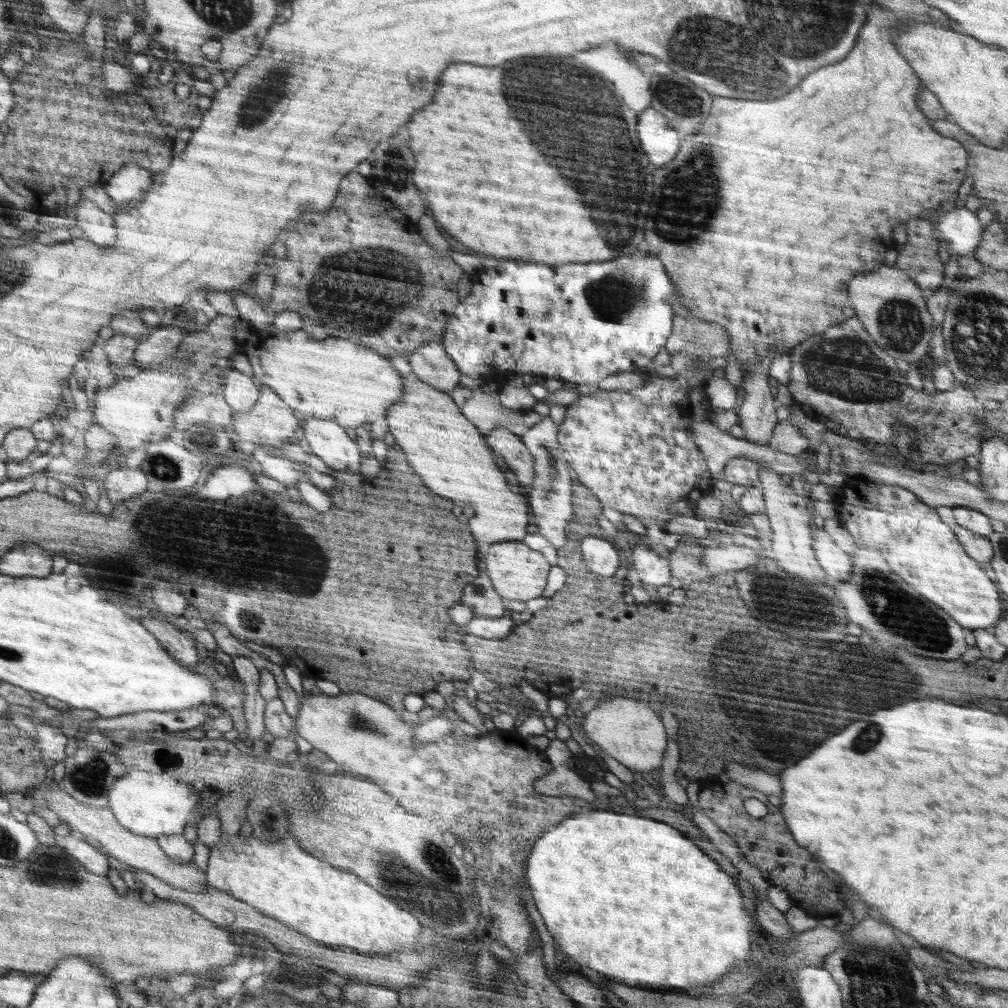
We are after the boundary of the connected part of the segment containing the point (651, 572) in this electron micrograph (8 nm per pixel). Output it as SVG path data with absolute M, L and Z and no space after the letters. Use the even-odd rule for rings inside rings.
M636 544L631 554L636 574L643 584L650 587L668 585L673 575L670 560L645 545Z

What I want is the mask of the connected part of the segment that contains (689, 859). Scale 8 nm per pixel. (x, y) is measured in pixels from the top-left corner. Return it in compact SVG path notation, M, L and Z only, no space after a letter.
M592 810L584 814L572 816L570 820L564 820L558 824L558 828L552 828L538 840L538 848L533 848L533 854L527 860L528 879L530 888L533 889L534 900L537 901L535 911L543 920L547 931L552 935L555 944L558 944L570 958L574 958L580 964L586 964L588 968L596 968L598 972L604 972L608 976L618 978L624 984L648 984L648 986L704 986L714 984L718 978L726 972L730 972L734 966L744 966L750 958L752 942L756 936L752 936L754 922L752 916L744 910L742 896L738 888L734 886L732 878L724 874L714 860L710 860L698 846L694 846L688 838L684 838L678 830L666 823L650 818L638 818L634 814L618 814L608 810Z

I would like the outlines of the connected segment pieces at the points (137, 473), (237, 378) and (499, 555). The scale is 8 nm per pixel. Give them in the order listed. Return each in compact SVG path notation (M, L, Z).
M128 466L112 470L106 477L103 489L113 505L148 490L146 476L140 467Z
M235 368L227 371L224 388L224 398L236 412L248 412L259 397L256 384Z
M521 541L492 544L483 561L485 562L485 572L490 577L497 593L502 598L523 600L524 602L530 600L530 598L541 596L551 569L551 564L546 557L540 552L530 549L528 545Z

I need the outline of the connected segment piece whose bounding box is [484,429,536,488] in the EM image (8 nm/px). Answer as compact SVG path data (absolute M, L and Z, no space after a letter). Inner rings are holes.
M494 429L484 437L490 447L494 444L492 450L498 452L497 455L511 468L520 486L531 487L536 473L532 470L532 456L521 437L508 429Z

